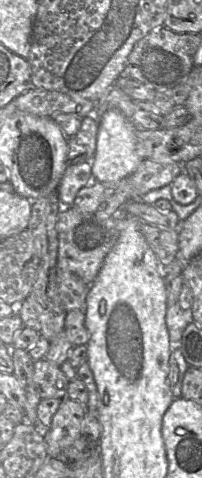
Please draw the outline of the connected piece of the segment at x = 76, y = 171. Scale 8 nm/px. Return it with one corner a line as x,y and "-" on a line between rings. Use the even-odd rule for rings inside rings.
88,162
68,166
57,188
59,212
72,207
78,191
90,182
93,178

